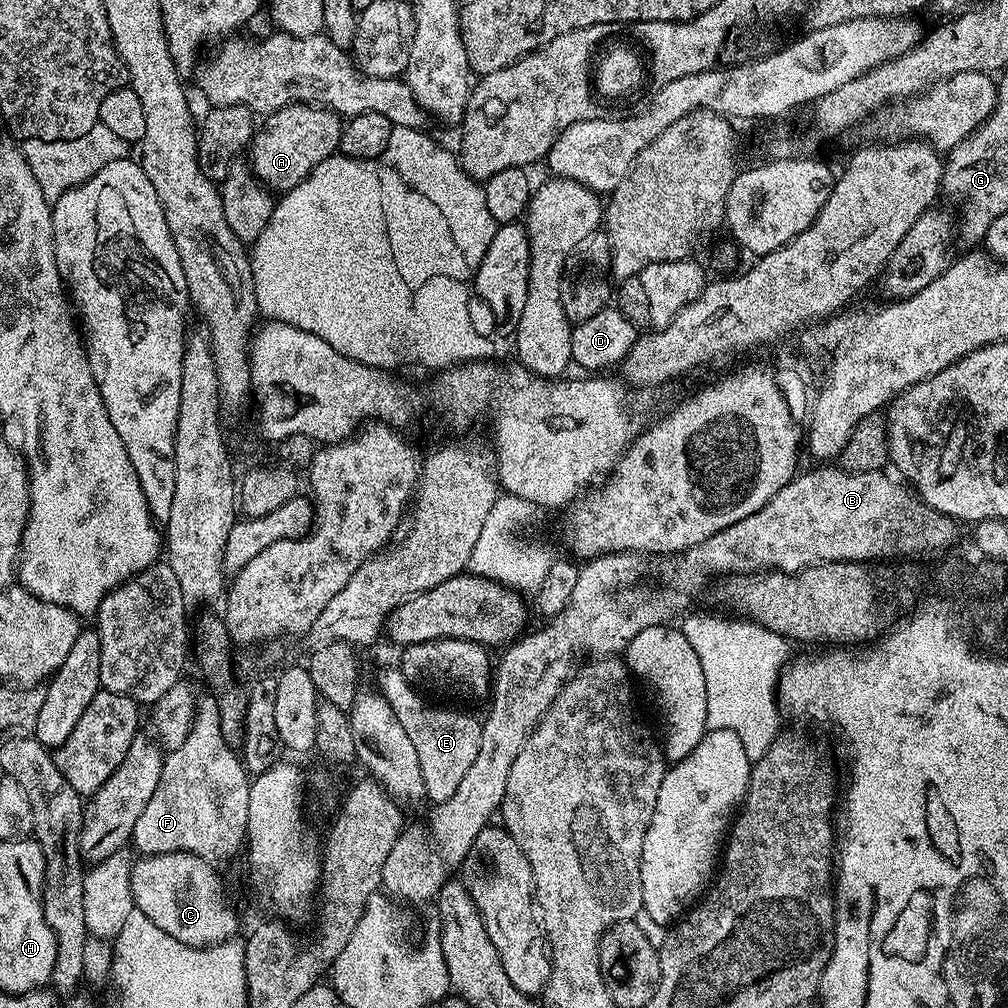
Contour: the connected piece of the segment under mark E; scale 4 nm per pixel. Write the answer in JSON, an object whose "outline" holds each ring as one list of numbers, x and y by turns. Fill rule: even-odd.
{"outline":[[399,667,381,670,378,691,386,698,386,702,390,702,402,730,410,734,410,742,414,742,414,750,418,750,427,799,432,799,431,803,437,805,446,802,446,798,458,790,462,778,466,778,466,770,474,766,474,758,478,758,478,750,482,746,481,721,456,708,427,704,412,688,415,688,413,681,407,680]]}

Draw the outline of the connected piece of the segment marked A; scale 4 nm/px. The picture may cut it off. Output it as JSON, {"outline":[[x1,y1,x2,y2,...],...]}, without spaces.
{"outline":[[288,104,282,110,269,112,257,127,250,145,250,165,257,179,276,194,289,192,302,182,326,158,340,147,342,117,318,104]]}

